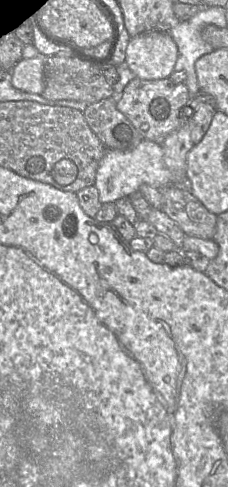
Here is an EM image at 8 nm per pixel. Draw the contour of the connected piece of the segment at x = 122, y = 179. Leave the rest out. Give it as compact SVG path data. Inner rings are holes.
M142 140L131 151L105 149L105 154L96 172L94 186L99 193L102 204L114 203L123 197L136 193L142 184L149 184L156 188L175 186L173 176L163 160L163 146L149 140Z

